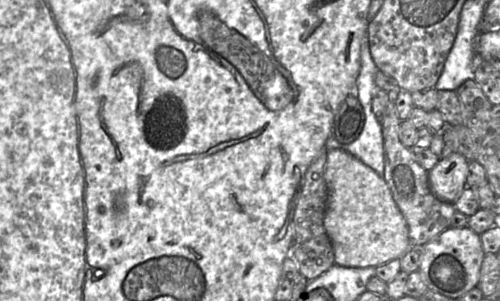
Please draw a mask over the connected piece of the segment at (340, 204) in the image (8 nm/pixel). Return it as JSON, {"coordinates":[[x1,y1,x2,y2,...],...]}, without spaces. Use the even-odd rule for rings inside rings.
{"coordinates":[[332,149,327,153,324,178,327,186,324,227,333,246,335,264,344,267,377,267,391,260,400,259,413,248,403,214,384,178,372,168,347,151]]}

